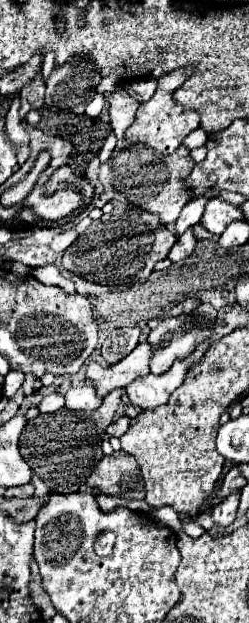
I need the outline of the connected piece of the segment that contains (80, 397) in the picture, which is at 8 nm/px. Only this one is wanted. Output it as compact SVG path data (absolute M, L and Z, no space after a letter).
M92 385L84 387L72 387L66 391L66 407L74 411L94 411L102 405L102 397L98 399L98 393Z

